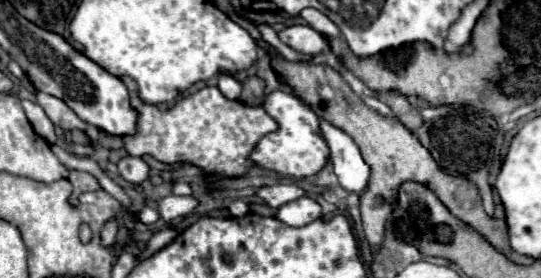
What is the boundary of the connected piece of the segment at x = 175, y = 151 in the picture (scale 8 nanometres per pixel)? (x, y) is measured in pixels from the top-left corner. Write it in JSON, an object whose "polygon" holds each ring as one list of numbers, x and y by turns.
{"polygon":[[122,79,132,95,132,105,138,109,138,133,124,137,128,155,142,157,152,155,156,161,174,165,188,163,196,165,206,173,216,173,224,179,238,179,252,169,250,153,256,149,260,139,278,129,278,123,268,117,262,105,244,105,242,101,226,99,216,87,204,87,202,91,178,101,170,111,160,111,154,105,146,105,136,95,136,83]]}

